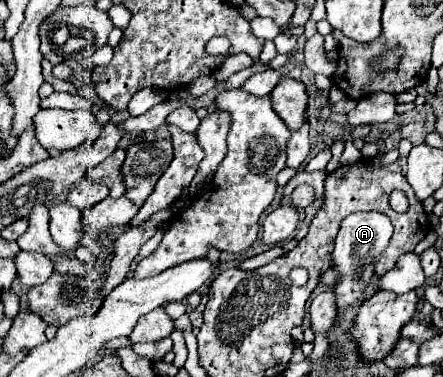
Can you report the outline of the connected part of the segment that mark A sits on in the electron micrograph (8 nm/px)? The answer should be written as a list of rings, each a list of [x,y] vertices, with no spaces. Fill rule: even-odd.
[[[355,212],[343,220],[333,250],[333,270],[339,272],[339,280],[333,288],[339,316],[343,316],[349,310],[351,302],[355,304],[363,302],[365,288],[371,284],[371,278],[375,274],[375,260],[387,248],[391,234],[393,234],[391,220],[379,212]]]

